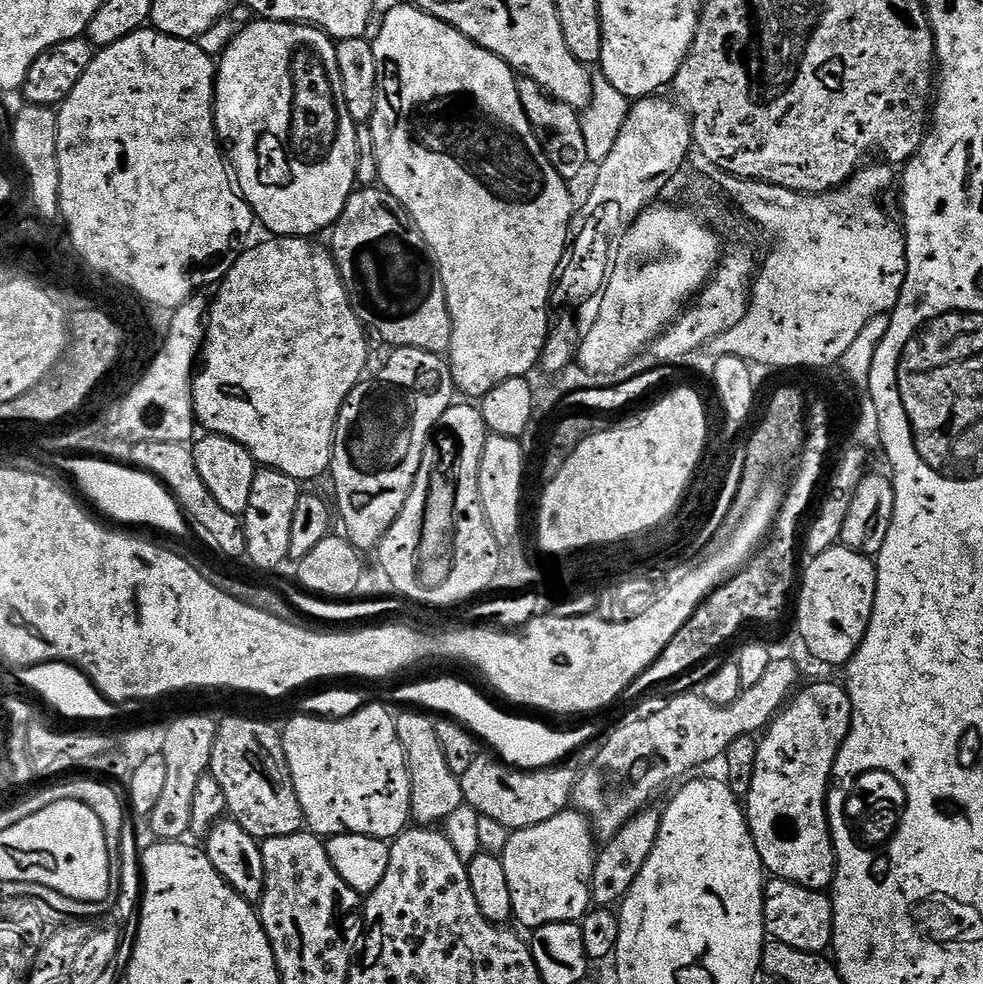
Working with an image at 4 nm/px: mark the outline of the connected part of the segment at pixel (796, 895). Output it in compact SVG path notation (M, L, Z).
M775 878L765 883L764 930L771 939L786 942L786 946L794 946L794 950L824 954L831 949L835 921L831 895Z

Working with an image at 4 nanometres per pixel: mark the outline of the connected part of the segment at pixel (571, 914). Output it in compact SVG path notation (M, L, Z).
M565 810L533 828L518 828L509 835L502 857L506 882L510 882L510 902L515 923L535 930L547 924L579 922L588 915L592 904L592 871L597 853L592 852L594 833L587 818L578 811Z

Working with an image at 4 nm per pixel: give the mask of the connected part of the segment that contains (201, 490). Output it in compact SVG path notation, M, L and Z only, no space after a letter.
M148 441L131 445L131 463L137 469L156 477L180 505L185 517L193 525L196 524L216 543L216 548L228 560L236 560L246 553L246 534L241 517L230 514L230 510L222 510L218 502L214 502L214 494L206 490L206 482L202 482L202 474L198 474L198 466L194 466L194 454L188 444L174 442Z

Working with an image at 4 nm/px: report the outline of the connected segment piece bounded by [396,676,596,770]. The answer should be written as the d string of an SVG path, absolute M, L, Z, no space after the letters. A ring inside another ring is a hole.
M448 676L404 684L396 692L396 700L404 704L400 706L411 706L413 709L439 714L441 717L455 720L457 724L463 724L473 736L485 745L488 743L493 748L489 749L503 763L521 770L551 768L569 759L596 736L596 728L592 724L572 728L569 732L559 732L556 728L547 728L546 725L539 724L536 720L527 720L524 716L507 716L502 709L495 708L478 689L471 688L464 680L451 680Z

